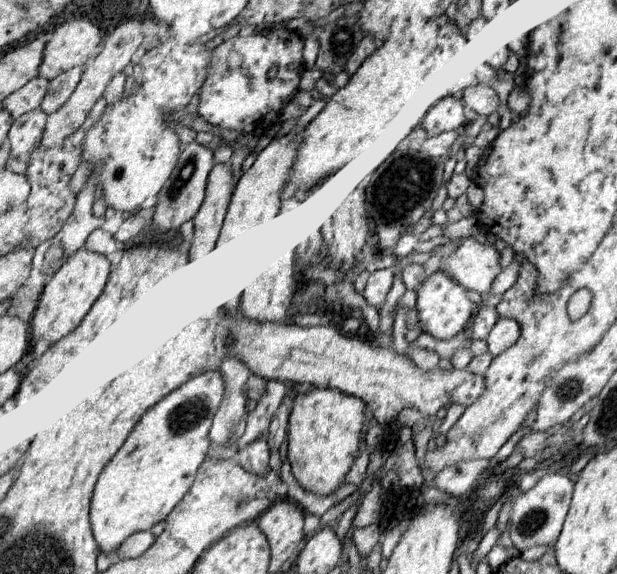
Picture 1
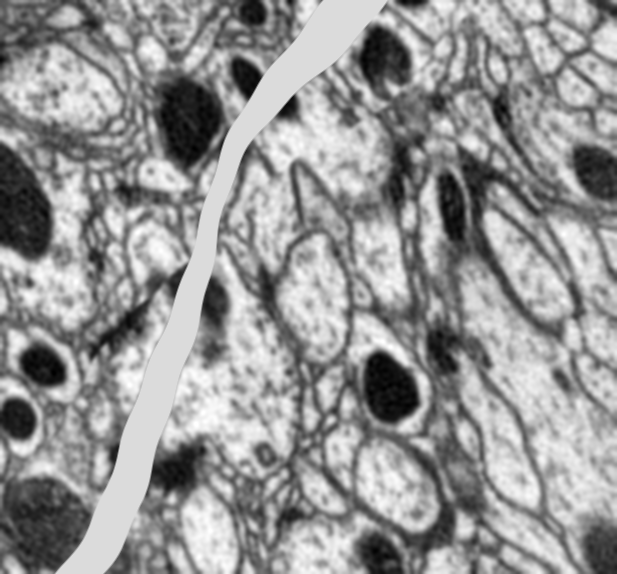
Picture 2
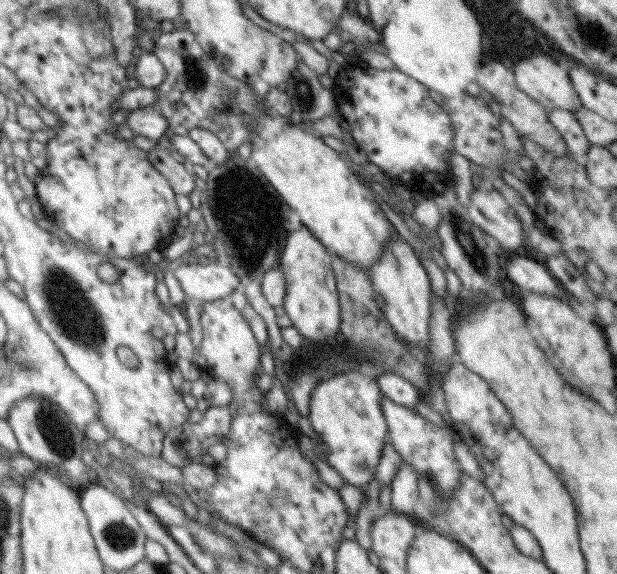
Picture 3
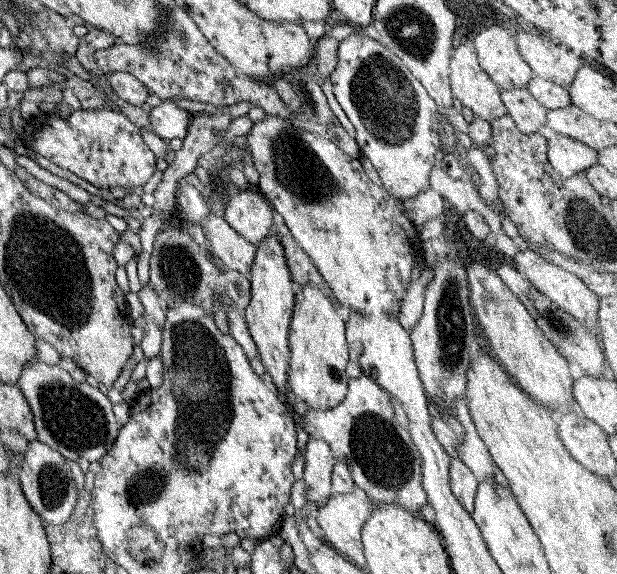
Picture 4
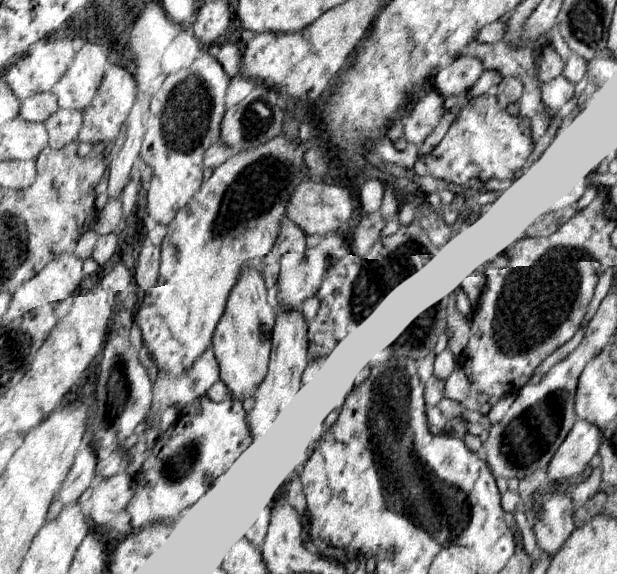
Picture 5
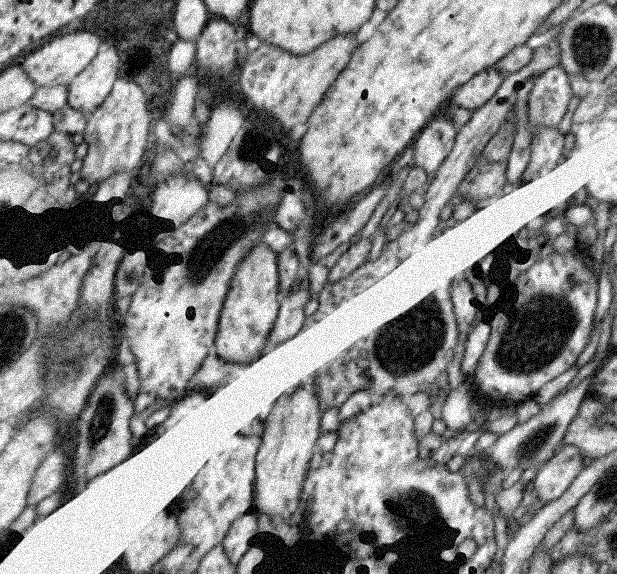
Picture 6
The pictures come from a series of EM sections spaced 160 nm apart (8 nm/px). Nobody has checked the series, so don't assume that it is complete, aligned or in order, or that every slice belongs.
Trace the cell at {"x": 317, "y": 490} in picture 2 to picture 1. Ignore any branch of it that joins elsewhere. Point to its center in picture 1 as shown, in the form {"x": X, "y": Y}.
{"x": 321, "y": 553}

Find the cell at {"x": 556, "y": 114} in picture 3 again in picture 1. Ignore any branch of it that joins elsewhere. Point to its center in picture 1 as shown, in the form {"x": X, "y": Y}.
{"x": 59, "y": 90}

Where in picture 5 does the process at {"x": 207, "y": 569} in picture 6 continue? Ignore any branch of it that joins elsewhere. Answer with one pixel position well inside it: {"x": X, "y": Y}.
{"x": 241, "y": 561}

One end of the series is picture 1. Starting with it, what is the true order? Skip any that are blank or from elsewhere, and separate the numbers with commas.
1, 3, 2, 4, 5, 6

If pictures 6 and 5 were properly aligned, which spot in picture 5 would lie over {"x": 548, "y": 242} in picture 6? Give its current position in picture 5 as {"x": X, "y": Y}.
{"x": 561, "y": 221}

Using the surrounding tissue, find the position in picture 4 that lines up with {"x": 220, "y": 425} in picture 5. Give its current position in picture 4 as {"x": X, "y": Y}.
{"x": 345, "y": 418}

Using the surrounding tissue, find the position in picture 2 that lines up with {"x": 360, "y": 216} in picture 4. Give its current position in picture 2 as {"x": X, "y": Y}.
{"x": 369, "y": 156}

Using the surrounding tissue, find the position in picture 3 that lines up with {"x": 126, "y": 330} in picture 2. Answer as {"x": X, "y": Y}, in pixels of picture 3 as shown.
{"x": 193, "y": 462}

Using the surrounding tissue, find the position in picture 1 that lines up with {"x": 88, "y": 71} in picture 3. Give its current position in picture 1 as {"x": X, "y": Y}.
{"x": 569, "y": 63}

